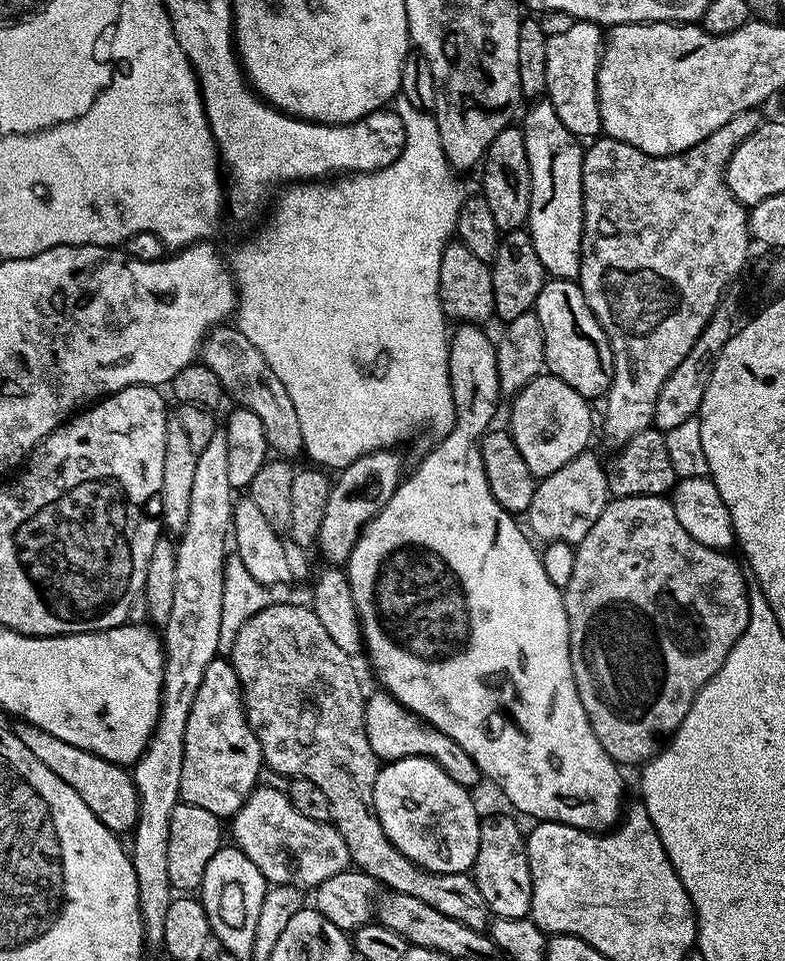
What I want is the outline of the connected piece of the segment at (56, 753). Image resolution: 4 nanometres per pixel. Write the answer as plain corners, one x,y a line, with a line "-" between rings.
20,722
17,725
14,731
22,746
26,746
26,750
30,750
30,754
34,754
34,758
38,758
42,766
54,770
54,774
58,774
58,778
62,778
62,782
66,782
66,786
70,786
70,790
74,790
78,798
82,798
82,802
90,806
92,813
111,832
128,834
135,829
136,819
140,813
140,799
136,793
136,783
132,780
127,767
110,762
78,746
70,746
70,742
62,742
62,738
54,738
54,734
46,734
32,724

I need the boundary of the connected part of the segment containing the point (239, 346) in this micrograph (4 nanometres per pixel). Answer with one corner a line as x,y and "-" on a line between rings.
221,326
208,333
202,345
202,362
222,382
229,401
241,408
248,408
258,416
268,439
269,449
277,457
293,458
300,456
304,450
302,426
298,422
298,413
294,411
294,402
290,402
290,394
286,394
286,386
270,370
270,362
262,354
258,354
250,338
242,334
235,326

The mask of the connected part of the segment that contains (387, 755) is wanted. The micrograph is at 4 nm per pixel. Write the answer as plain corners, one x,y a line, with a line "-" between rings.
376,690
376,693
367,697
364,706
364,725
366,726
366,738
370,738
370,750
374,750
377,760
391,762
421,756
427,760
433,760
454,782
469,790
475,789
475,784
482,780
478,766
458,742
454,742
446,734
442,734
430,724
424,723
419,716
415,716
410,709
404,708
387,691

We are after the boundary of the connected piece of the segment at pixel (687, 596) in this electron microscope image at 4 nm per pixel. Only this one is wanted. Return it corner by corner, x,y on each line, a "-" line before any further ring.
618,496
609,499
598,522
590,526
586,538
582,538
579,544
575,545
574,551
576,553
574,571
570,574
570,582
562,590
562,595
564,609
568,615
570,662
578,698
590,718
598,742
602,742
602,750
606,750
606,754
610,754
610,758
621,766
627,766
627,764
640,766
660,751
670,734
675,732
682,722
682,718
686,718
702,686
706,686
706,682
714,678
714,674
718,674
722,662
726,662
726,654
730,654
734,642
738,642
738,638
746,630
750,618
748,605
750,584
749,581
744,581
745,569
732,564
727,551
707,548
702,546
702,542
690,538
686,526
682,526
682,522
678,522
678,514
674,514
671,499
663,496

